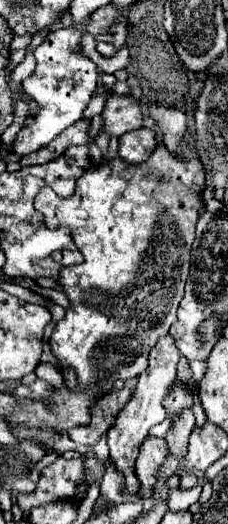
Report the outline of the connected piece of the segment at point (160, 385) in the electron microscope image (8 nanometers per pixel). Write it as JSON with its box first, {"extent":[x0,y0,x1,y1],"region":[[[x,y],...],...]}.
{"extent":[108,335,180,495],"region":[[[170,335],[160,339],[160,343],[156,343],[156,347],[152,349],[152,353],[148,357],[148,367],[138,377],[138,385],[136,385],[136,393],[134,393],[132,401],[122,409],[122,413],[116,419],[116,425],[108,431],[110,457],[114,461],[114,465],[118,467],[118,471],[124,475],[124,479],[126,479],[126,489],[124,491],[130,493],[130,495],[138,493],[138,489],[140,489],[140,483],[138,483],[136,473],[134,473],[134,461],[138,457],[140,445],[148,437],[150,427],[156,425],[156,423],[162,423],[166,419],[162,399],[168,395],[168,391],[172,389],[172,383],[176,379],[178,357],[180,357],[180,351],[176,351],[176,345],[172,343]]]}

